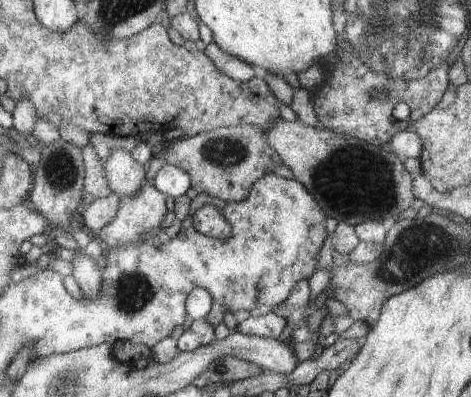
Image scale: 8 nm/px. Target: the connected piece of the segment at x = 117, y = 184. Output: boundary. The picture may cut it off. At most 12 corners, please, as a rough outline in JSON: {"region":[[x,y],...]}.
{"region":[[116,149],[102,168],[111,192],[132,196],[146,165]]}

